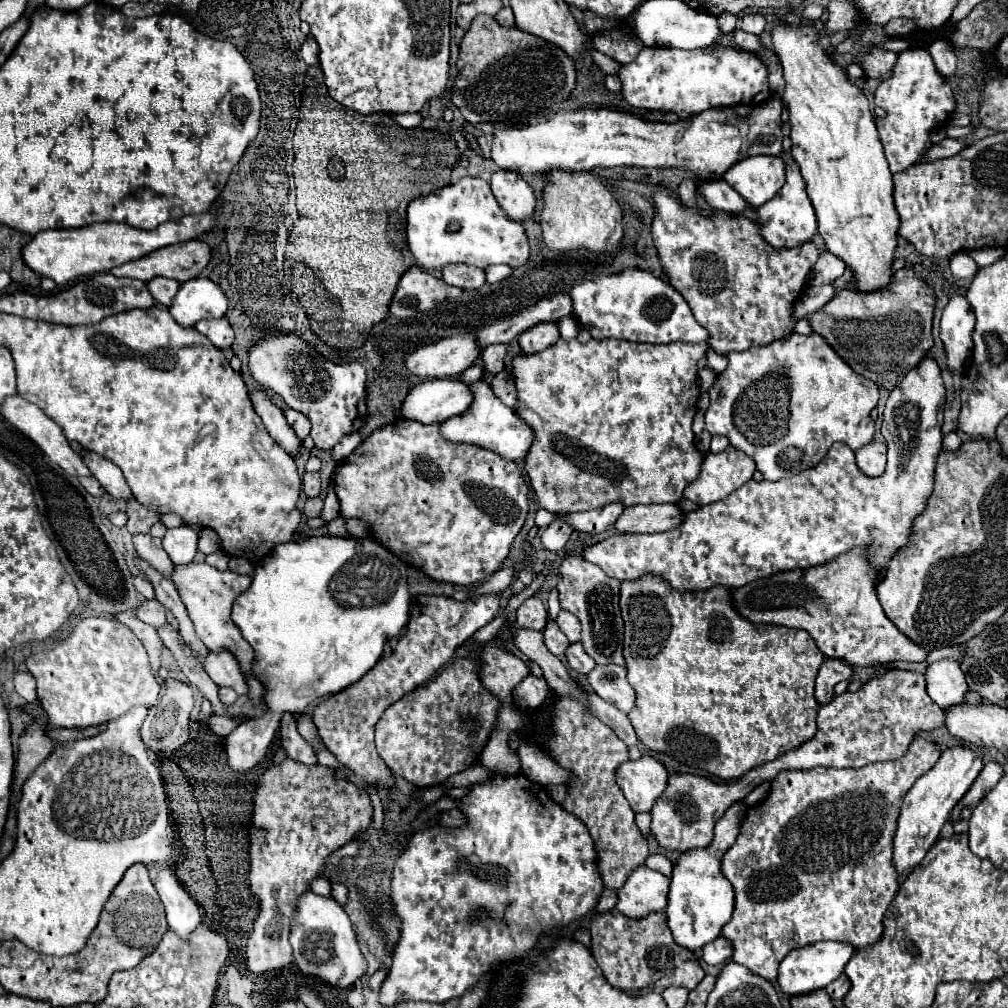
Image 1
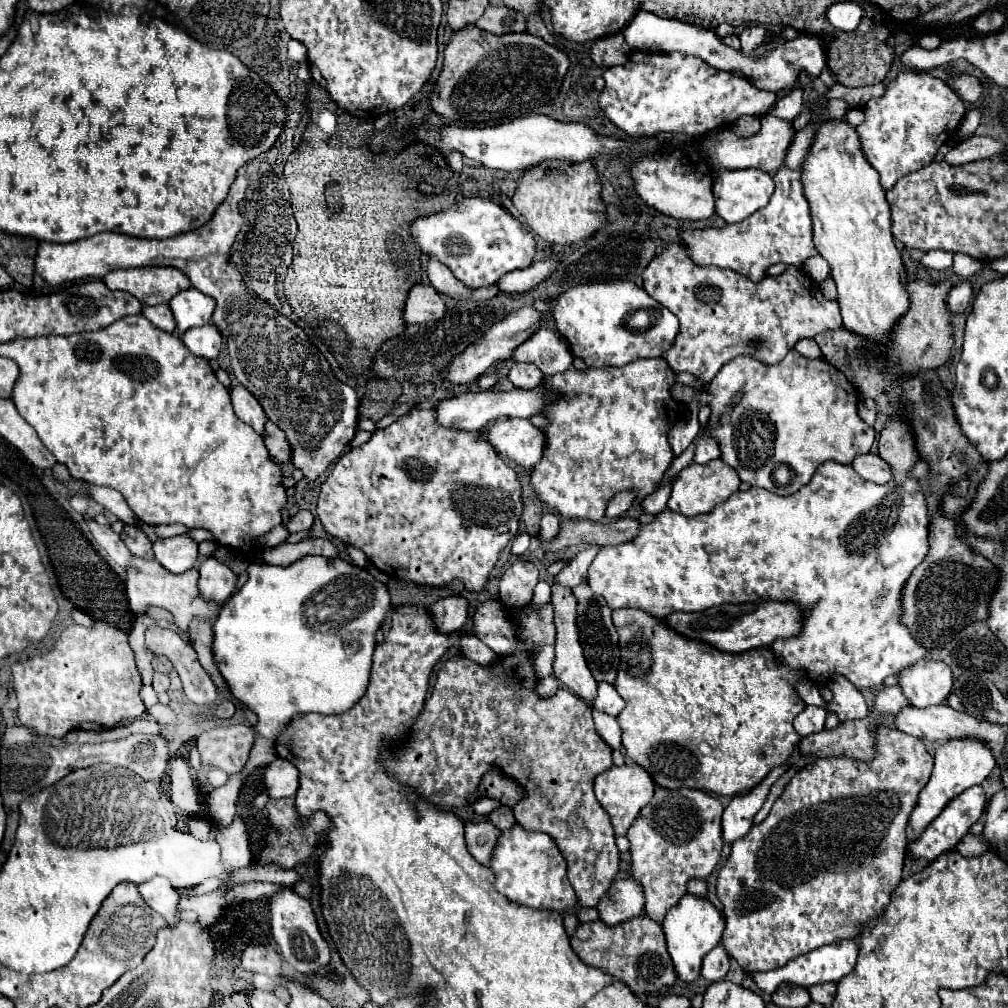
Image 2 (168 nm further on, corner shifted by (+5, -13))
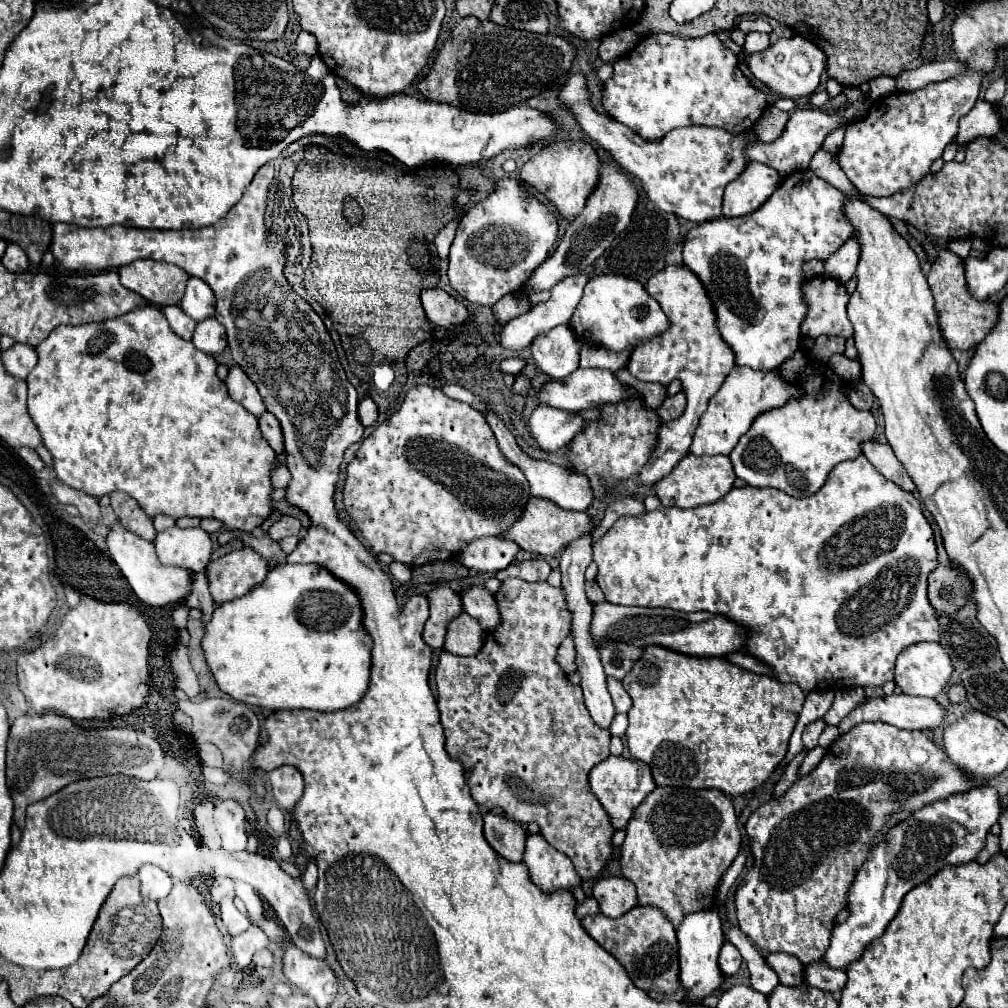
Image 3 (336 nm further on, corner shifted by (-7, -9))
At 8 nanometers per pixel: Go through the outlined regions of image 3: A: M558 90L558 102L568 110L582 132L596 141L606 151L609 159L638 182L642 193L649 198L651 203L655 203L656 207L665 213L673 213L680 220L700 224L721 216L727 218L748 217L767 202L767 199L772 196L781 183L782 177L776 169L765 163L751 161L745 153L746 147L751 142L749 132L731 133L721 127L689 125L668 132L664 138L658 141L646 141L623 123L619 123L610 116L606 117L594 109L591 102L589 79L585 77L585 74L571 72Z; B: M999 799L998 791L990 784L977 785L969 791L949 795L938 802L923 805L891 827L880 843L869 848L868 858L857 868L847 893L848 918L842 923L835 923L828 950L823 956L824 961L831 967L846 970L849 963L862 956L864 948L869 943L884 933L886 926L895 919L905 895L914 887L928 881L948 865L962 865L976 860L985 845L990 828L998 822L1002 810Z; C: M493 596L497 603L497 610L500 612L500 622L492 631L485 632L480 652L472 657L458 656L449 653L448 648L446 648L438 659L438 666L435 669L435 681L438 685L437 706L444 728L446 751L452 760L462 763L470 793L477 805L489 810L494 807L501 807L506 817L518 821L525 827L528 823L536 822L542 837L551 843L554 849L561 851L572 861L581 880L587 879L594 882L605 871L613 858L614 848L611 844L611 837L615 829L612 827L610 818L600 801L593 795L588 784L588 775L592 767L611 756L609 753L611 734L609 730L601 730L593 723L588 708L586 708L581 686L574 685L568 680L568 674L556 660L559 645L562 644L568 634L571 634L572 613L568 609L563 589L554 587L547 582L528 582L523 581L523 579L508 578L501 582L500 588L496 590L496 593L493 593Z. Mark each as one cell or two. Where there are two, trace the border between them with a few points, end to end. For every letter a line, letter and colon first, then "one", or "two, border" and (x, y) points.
A: two, border (751, 161), (724, 188), (721, 215)
B: one
C: one

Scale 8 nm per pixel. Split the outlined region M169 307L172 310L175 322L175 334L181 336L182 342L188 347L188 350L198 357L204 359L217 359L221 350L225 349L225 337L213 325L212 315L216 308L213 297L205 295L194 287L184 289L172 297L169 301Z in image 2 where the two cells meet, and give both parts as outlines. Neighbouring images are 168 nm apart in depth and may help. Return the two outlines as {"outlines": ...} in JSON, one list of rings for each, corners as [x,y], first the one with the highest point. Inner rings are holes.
{"outlines":[[[[194,287],[184,289],[169,301],[175,322],[175,334],[182,336],[188,329],[211,324],[216,308],[213,297]]],[[[212,323],[188,329],[181,339],[193,355],[207,360],[217,359],[221,350],[225,349],[225,337]]]]}

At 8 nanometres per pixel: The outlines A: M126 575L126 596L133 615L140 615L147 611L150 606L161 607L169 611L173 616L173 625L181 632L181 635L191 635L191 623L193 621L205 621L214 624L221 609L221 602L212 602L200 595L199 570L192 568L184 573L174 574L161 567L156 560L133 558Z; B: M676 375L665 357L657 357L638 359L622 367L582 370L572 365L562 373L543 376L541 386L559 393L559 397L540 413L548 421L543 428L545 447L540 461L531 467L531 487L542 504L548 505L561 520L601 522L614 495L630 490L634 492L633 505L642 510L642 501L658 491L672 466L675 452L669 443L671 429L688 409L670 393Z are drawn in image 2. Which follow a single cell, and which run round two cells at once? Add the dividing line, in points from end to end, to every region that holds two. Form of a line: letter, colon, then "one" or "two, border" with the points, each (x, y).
A: one
B: one

